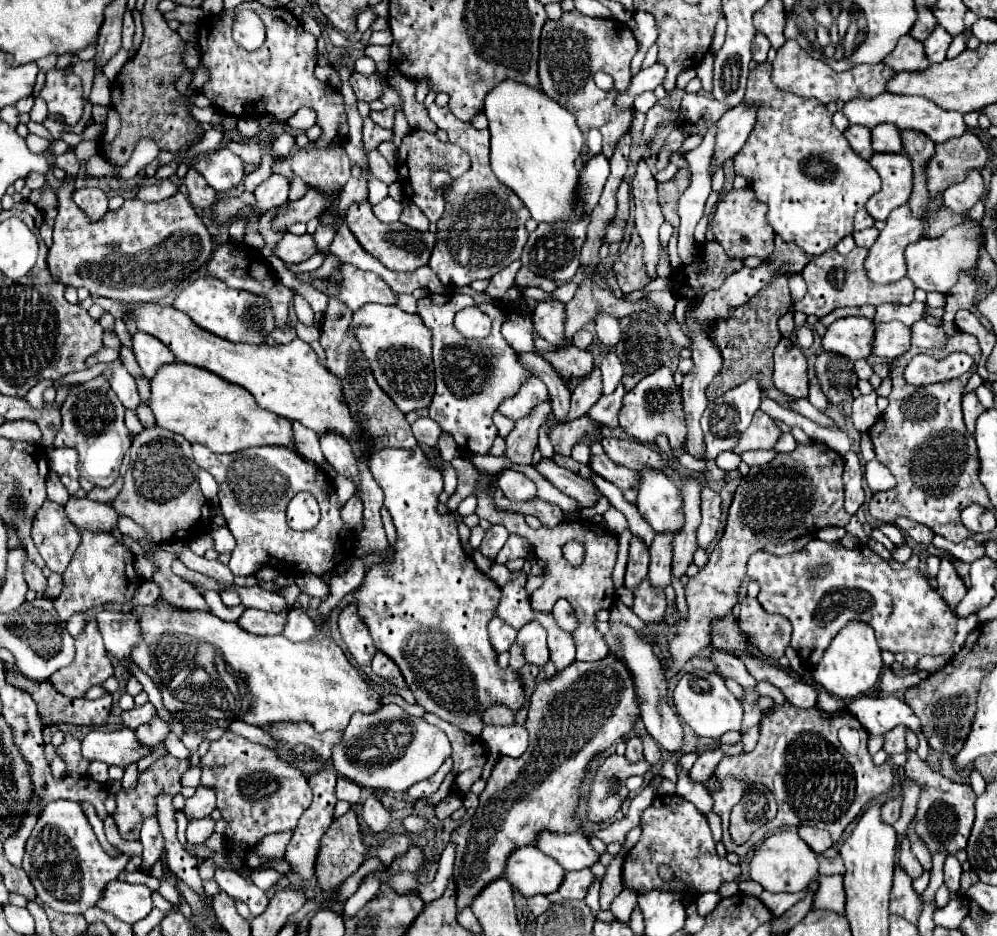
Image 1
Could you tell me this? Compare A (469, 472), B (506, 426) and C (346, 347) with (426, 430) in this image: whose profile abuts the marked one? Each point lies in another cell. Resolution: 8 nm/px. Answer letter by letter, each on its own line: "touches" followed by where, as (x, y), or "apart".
A: apart
B: apart
C: touches (414, 435)

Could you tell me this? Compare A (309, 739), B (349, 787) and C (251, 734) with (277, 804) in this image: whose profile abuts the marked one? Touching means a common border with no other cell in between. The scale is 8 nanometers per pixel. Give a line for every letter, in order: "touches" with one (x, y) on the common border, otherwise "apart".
A: touches (291, 764)
B: apart
C: touches (252, 741)

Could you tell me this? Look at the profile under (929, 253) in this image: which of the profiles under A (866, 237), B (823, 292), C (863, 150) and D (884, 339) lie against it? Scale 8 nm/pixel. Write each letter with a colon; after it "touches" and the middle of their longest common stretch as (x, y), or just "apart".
A: apart
B: touches (911, 281)
C: apart
D: apart

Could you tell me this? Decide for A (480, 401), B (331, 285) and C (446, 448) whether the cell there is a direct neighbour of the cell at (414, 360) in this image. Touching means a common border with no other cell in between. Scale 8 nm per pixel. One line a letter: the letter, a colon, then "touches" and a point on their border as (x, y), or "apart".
A: touches (431, 355)
B: touches (373, 302)
C: apart

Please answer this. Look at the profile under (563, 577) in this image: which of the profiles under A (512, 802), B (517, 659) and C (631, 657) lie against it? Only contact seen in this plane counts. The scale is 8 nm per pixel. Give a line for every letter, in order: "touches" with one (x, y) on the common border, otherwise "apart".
A: touches (592, 660)
B: apart
C: touches (606, 643)

